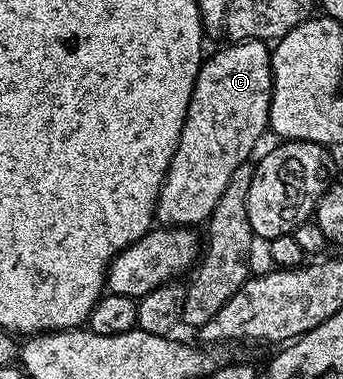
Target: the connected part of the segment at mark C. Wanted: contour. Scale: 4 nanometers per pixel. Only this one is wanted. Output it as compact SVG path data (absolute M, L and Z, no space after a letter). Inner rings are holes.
M237 41L228 43L212 58L201 64L194 91L190 95L190 103L186 111L186 119L182 127L182 135L178 139L178 147L172 156L168 173L164 176L164 185L158 195L156 204L156 221L164 227L197 227L207 222L214 211L222 191L226 191L226 183L230 183L230 175L238 171L249 160L248 157L256 149L260 136L269 132L268 112L272 102L272 59L270 49L263 41Z

